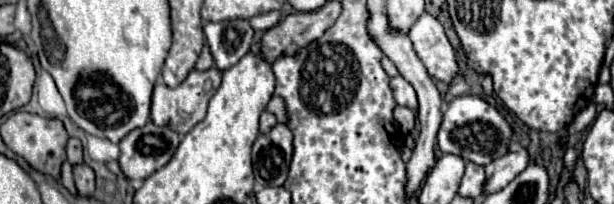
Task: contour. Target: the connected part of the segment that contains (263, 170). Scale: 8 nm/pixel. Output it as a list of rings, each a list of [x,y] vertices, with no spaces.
[[[276,124],[272,132],[256,140],[252,148],[256,188],[282,186],[286,182],[292,160],[292,140],[294,134],[286,124]]]

